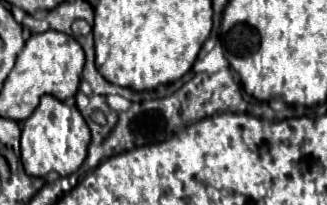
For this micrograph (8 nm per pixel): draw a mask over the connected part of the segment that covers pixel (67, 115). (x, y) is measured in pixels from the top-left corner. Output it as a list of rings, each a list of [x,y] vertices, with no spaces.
[[[44,96],[34,114],[28,120],[24,120],[22,140],[20,140],[20,150],[22,150],[20,160],[28,176],[44,178],[50,172],[56,172],[60,176],[70,176],[86,160],[88,144],[90,144],[90,130],[78,108],[68,106],[66,102],[60,102],[54,96]]]

